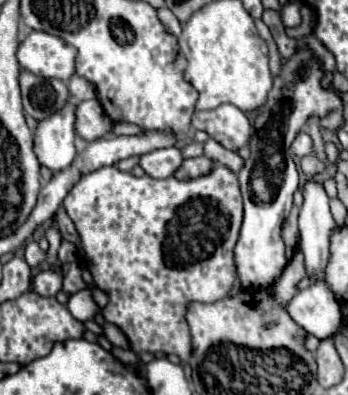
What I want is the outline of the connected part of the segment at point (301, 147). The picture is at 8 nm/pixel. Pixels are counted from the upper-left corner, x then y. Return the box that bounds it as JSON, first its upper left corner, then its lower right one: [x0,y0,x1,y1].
[290,131,312,157]

